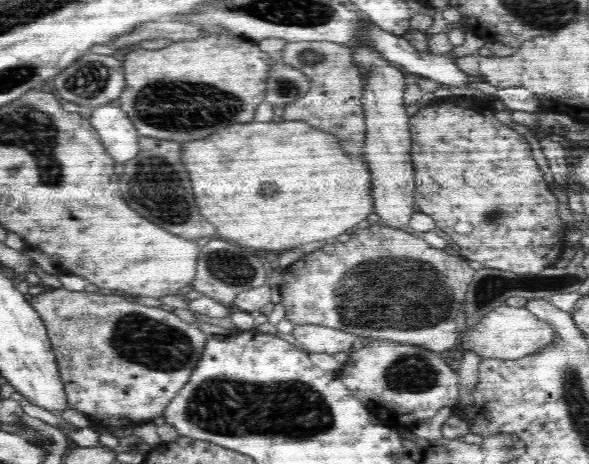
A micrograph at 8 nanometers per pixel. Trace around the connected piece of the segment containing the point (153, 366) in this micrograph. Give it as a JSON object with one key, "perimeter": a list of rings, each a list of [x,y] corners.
{"perimeter":[[[60,287],[34,295],[30,304],[47,328],[68,408],[96,418],[106,429],[131,428],[133,424],[148,422],[162,415],[179,390],[188,384],[208,340],[200,327],[182,321],[176,312],[132,304],[126,302],[126,298],[111,293],[92,294]]]}

